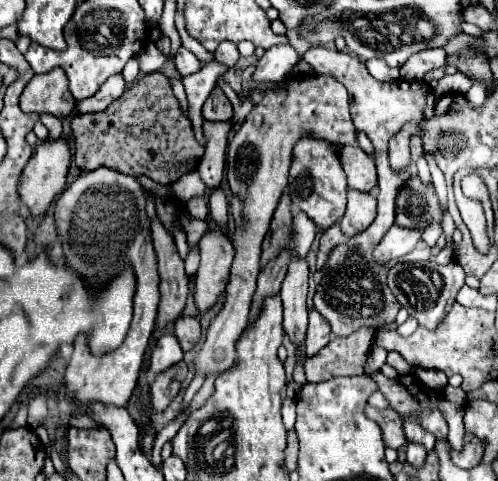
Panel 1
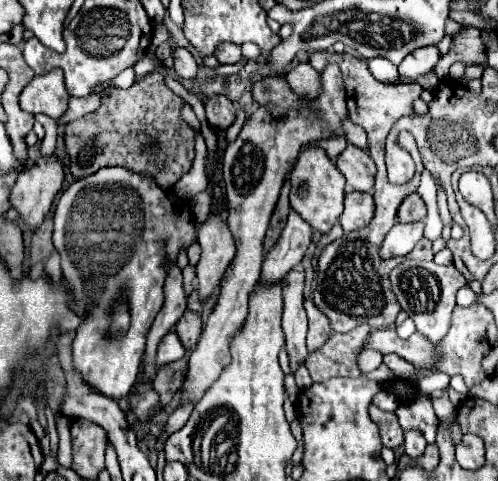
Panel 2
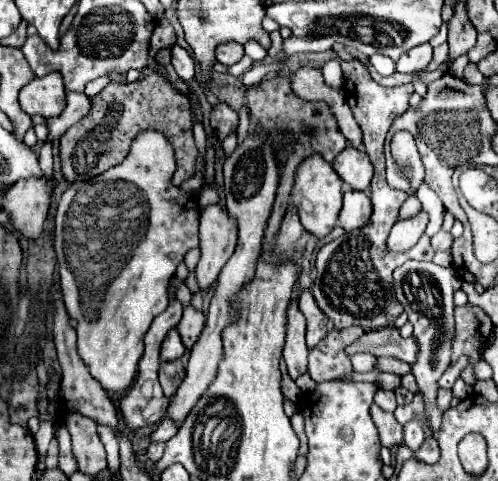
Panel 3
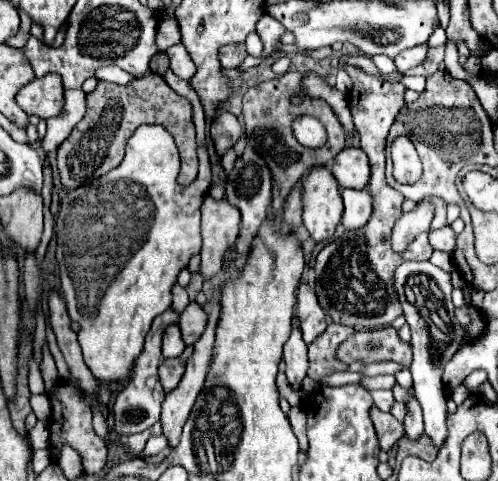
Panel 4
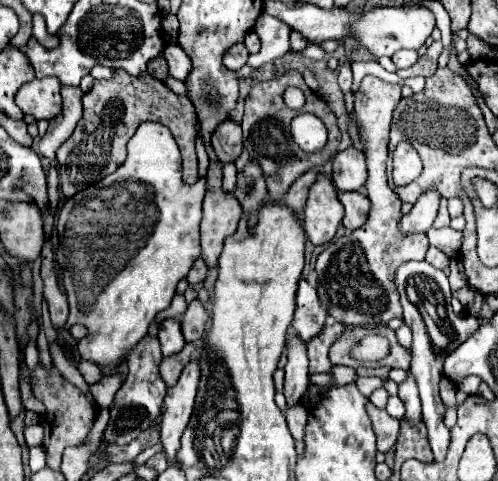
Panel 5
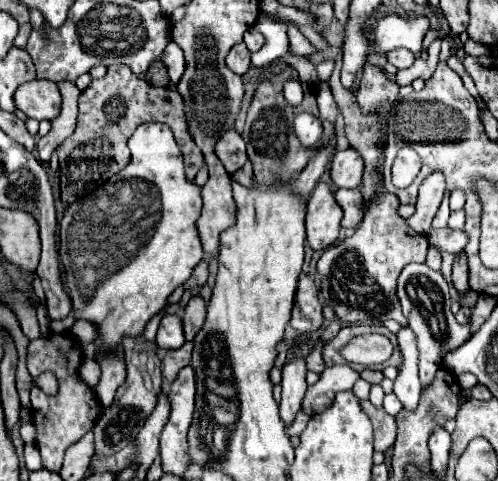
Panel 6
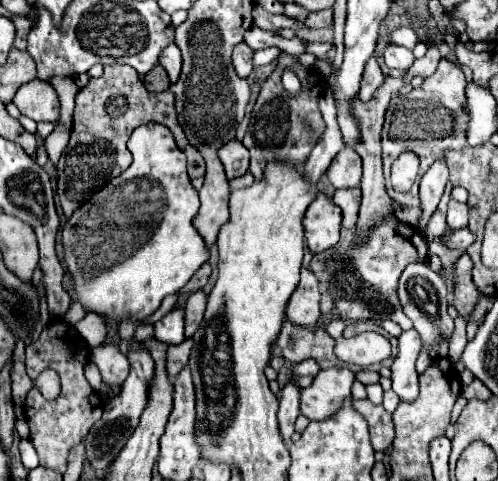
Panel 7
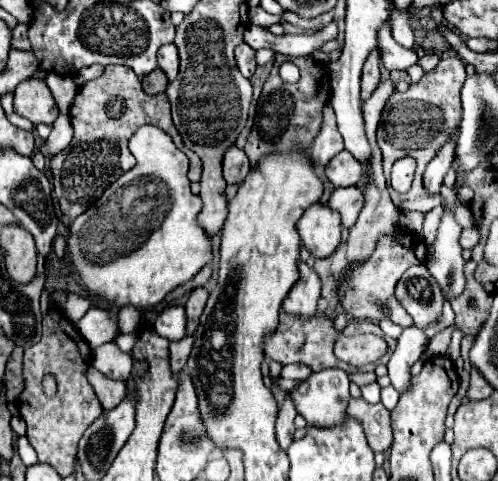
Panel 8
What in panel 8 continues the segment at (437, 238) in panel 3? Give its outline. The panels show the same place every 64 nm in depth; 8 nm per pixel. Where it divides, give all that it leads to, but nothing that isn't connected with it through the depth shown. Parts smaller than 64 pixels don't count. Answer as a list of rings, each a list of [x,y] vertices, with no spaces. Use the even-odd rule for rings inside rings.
[[[468,228],[460,236],[460,246],[466,250],[472,250],[478,244],[478,240],[480,240],[480,232],[476,228]]]

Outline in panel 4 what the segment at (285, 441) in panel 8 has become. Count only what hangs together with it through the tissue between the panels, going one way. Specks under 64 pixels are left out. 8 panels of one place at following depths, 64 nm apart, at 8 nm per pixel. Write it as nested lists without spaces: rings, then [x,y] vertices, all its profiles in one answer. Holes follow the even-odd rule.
[[[296,318],[292,322],[292,334],[288,338],[288,342],[284,344],[284,362],[286,362],[286,376],[288,376],[288,384],[294,390],[302,388],[302,380],[306,378],[306,370],[308,370],[308,346],[302,340],[302,332],[300,326],[296,324]]]

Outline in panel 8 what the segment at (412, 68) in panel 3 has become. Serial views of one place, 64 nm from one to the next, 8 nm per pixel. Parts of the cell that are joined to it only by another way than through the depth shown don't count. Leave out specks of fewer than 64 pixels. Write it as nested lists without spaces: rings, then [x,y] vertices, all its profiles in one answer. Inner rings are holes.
[[[384,22],[378,28],[378,50],[382,54],[382,62],[384,62],[384,68],[388,72],[392,72],[392,70],[406,70],[412,64],[416,64],[416,60],[418,60],[418,56],[416,56],[414,50],[408,50],[404,46],[400,46],[392,38],[388,22]]]

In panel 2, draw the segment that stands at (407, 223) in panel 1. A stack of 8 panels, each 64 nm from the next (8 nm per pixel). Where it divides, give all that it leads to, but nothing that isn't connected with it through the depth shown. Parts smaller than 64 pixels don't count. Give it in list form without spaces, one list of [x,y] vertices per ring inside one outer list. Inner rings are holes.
[[[418,192],[410,194],[398,208],[398,222],[416,222],[426,218],[426,204]]]

